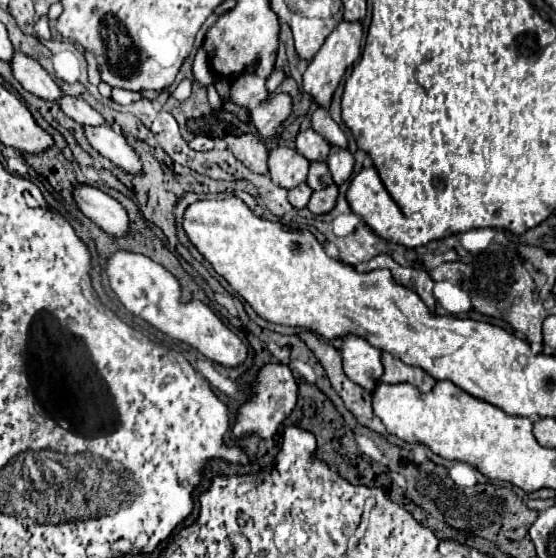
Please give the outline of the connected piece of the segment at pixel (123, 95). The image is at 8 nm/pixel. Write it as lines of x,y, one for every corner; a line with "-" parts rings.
113,88
111,96
113,96
113,100
115,100
117,104
123,104
123,106
125,106
125,104
131,104
131,102
139,100
139,96
141,96
141,94
131,92
131,90
123,90
123,88

